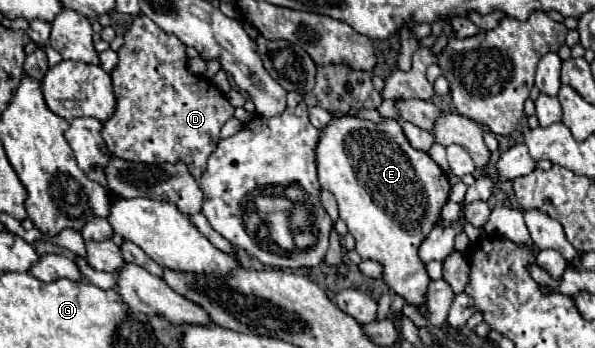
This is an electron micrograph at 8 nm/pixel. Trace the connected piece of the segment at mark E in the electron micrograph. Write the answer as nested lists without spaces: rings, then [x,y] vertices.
[[[342,117],[330,121],[322,131],[316,143],[316,167],[322,189],[334,193],[340,209],[340,217],[346,221],[348,231],[356,239],[356,251],[362,259],[374,259],[384,265],[384,281],[390,291],[402,295],[408,303],[424,311],[424,293],[430,283],[422,261],[416,251],[420,241],[434,229],[440,209],[448,199],[450,183],[446,173],[428,157],[428,153],[414,149],[400,123],[396,119],[382,119],[380,123]]]

